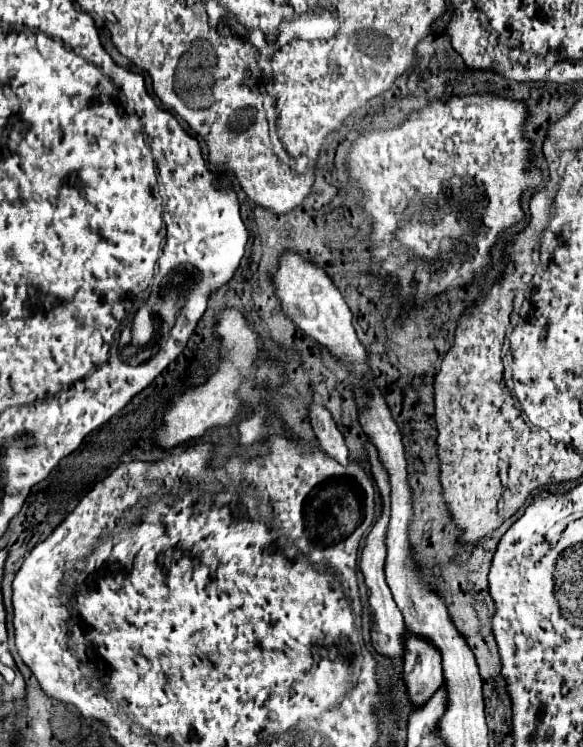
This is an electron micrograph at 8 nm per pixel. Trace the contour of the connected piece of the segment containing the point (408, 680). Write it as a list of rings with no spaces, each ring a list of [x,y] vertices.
[[[409,629],[403,633],[403,647],[405,667],[401,679],[415,707],[425,703],[443,685],[443,661],[441,651],[429,639]]]

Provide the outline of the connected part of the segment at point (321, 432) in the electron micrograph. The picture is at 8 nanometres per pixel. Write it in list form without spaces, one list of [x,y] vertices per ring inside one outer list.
[[[311,403],[309,405],[309,421],[311,421],[311,427],[315,431],[319,445],[341,465],[347,465],[349,451],[345,447],[345,441],[343,441],[343,435],[339,431],[337,423],[333,421],[331,411],[327,407],[323,407],[321,403]]]

